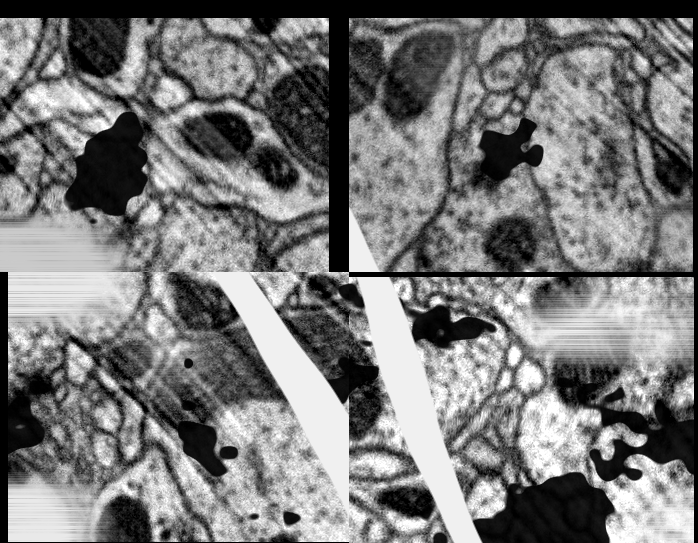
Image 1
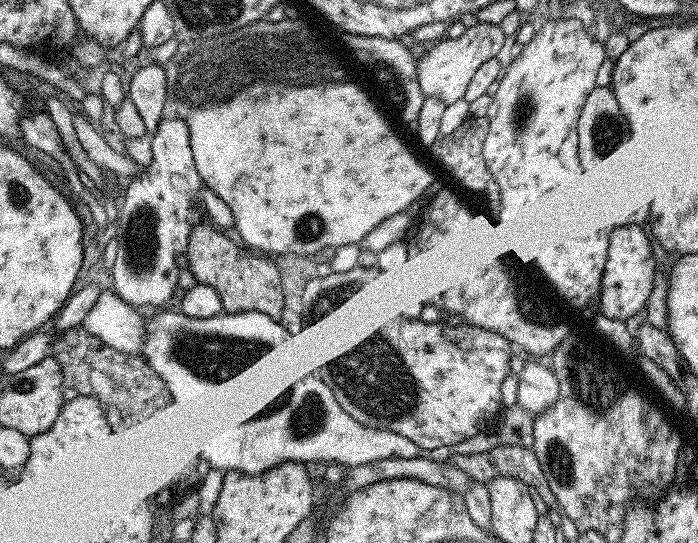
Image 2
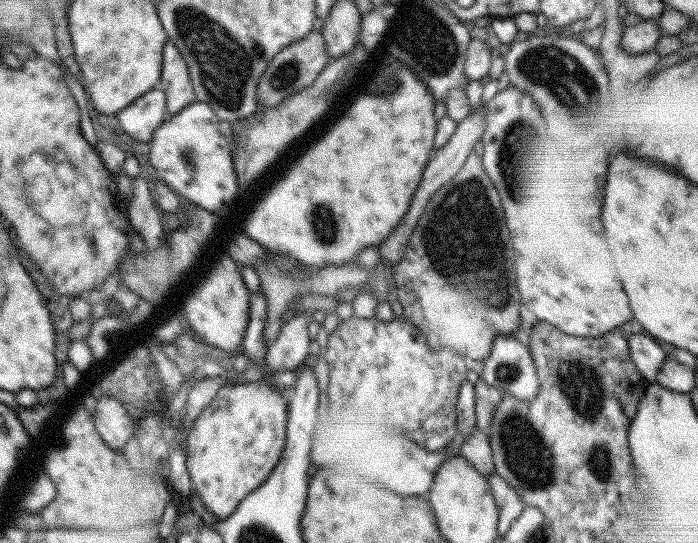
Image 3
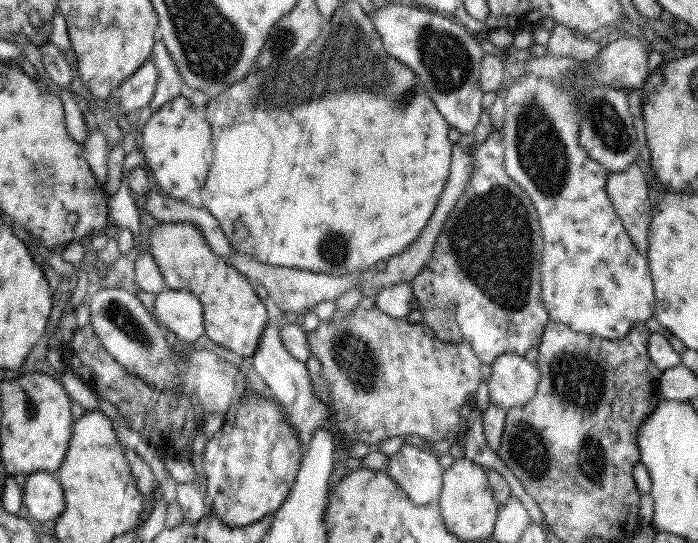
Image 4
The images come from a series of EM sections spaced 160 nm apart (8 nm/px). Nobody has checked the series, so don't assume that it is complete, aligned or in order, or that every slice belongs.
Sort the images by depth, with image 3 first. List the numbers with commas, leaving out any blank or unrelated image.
3, 4, 2, 1

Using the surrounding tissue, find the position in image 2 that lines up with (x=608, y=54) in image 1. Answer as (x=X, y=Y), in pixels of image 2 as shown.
(x=583, y=29)

